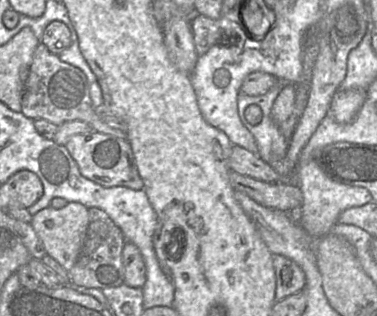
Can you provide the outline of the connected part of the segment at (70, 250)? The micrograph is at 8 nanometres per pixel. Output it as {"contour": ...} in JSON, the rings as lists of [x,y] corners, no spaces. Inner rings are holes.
{"contour":[[[69,202],[60,209],[48,206],[33,215],[30,224],[41,240],[47,255],[69,271],[76,263],[83,247],[89,224],[88,208],[78,202]]]}

